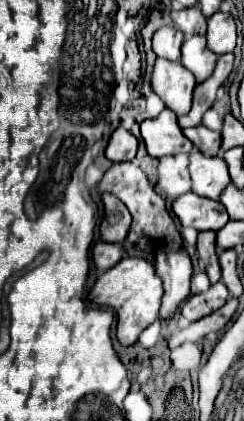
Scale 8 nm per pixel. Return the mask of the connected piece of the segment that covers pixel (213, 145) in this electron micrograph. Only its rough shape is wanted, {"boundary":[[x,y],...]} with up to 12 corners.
{"boundary":[[205,125],[183,133],[205,155],[217,155],[221,133]]}

